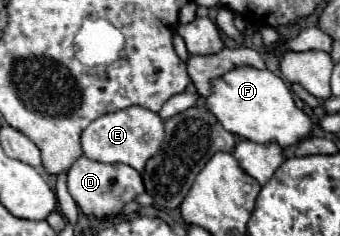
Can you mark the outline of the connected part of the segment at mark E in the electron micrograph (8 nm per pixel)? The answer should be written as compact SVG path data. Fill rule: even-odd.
M131 106L113 114L105 114L99 116L97 120L93 120L83 132L81 132L81 150L83 156L87 158L95 158L97 162L123 162L131 168L135 168L137 172L143 172L145 162L157 154L161 142L165 138L163 132L163 120L141 106Z

